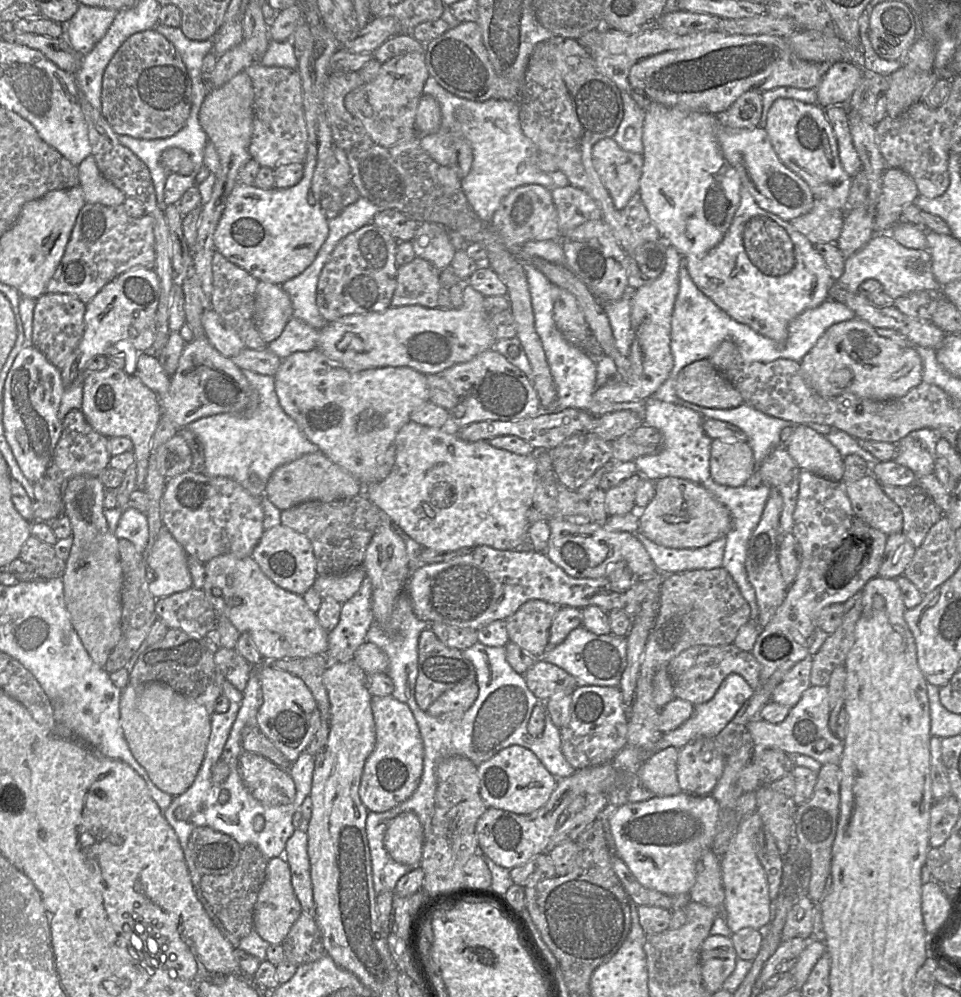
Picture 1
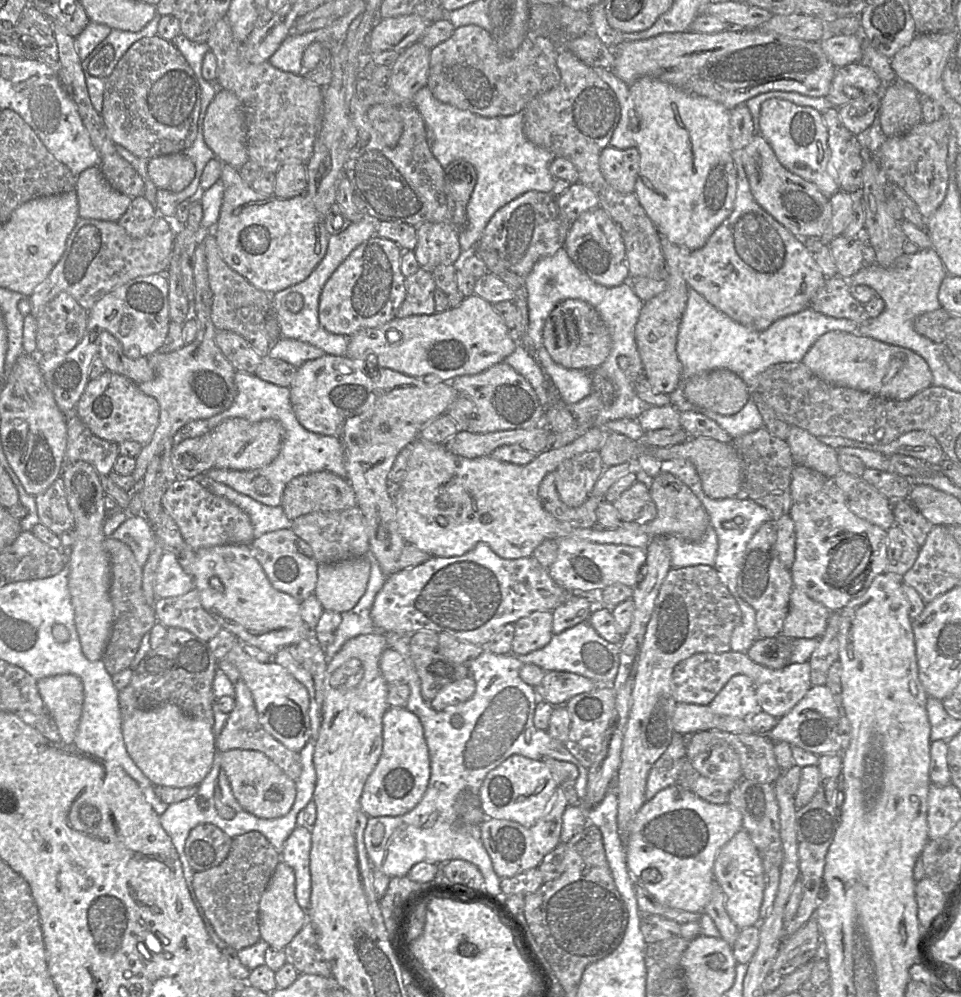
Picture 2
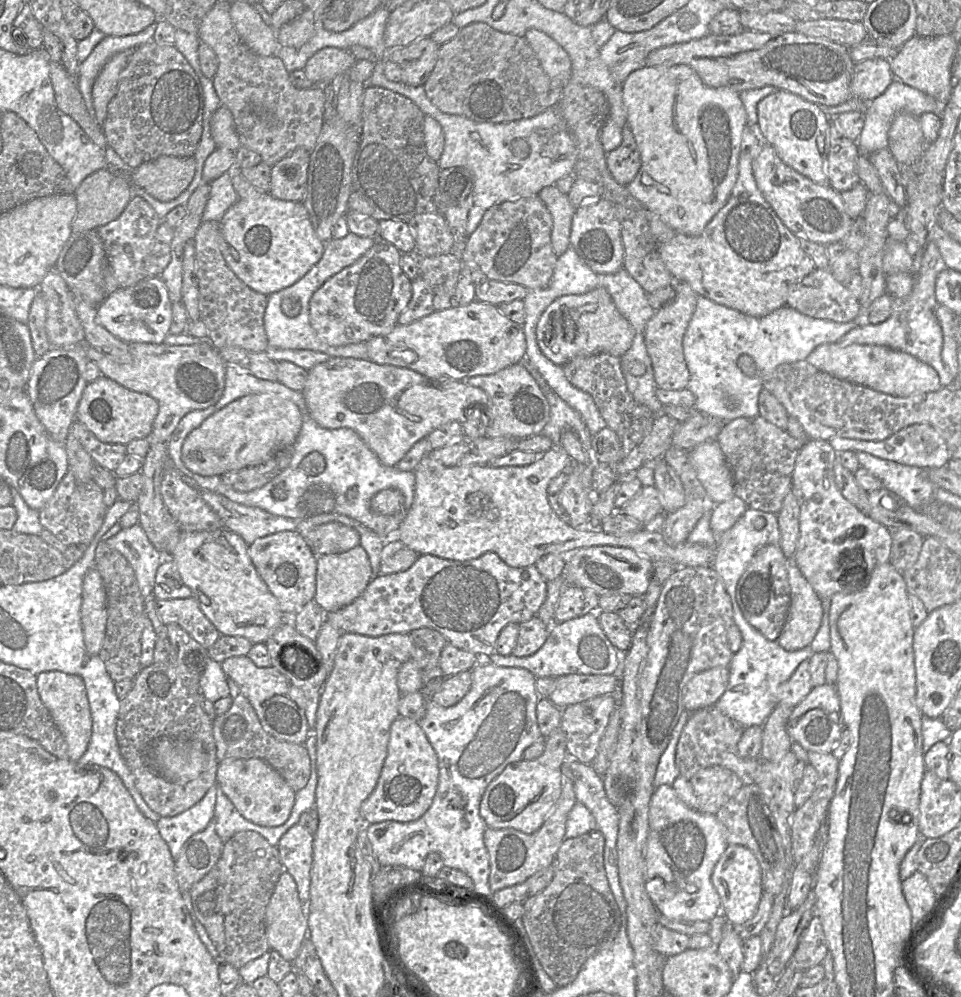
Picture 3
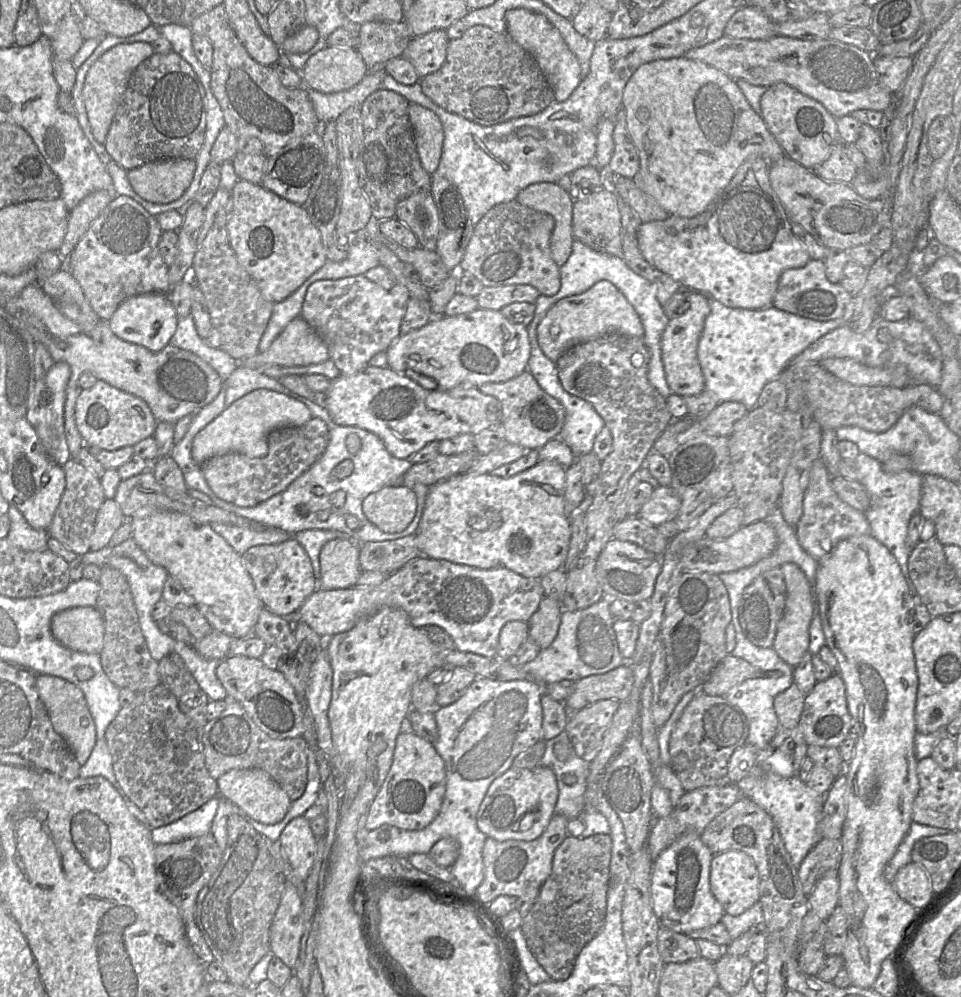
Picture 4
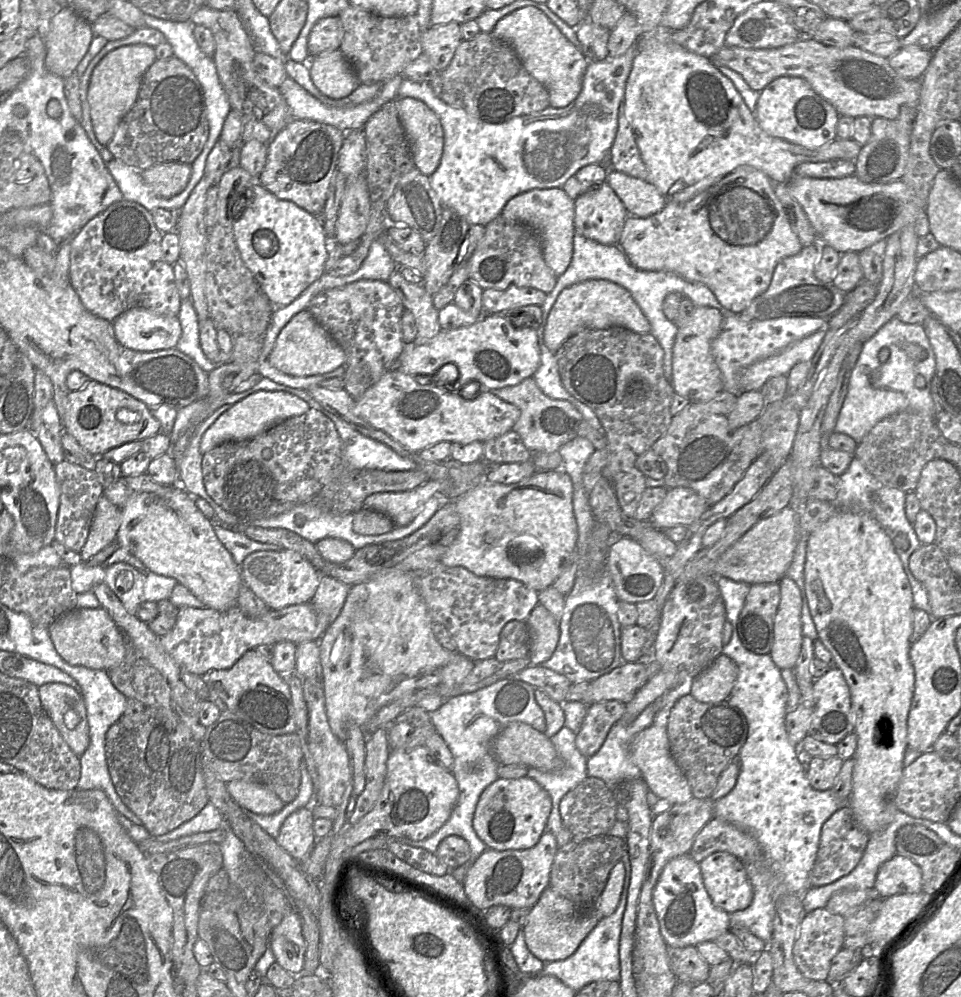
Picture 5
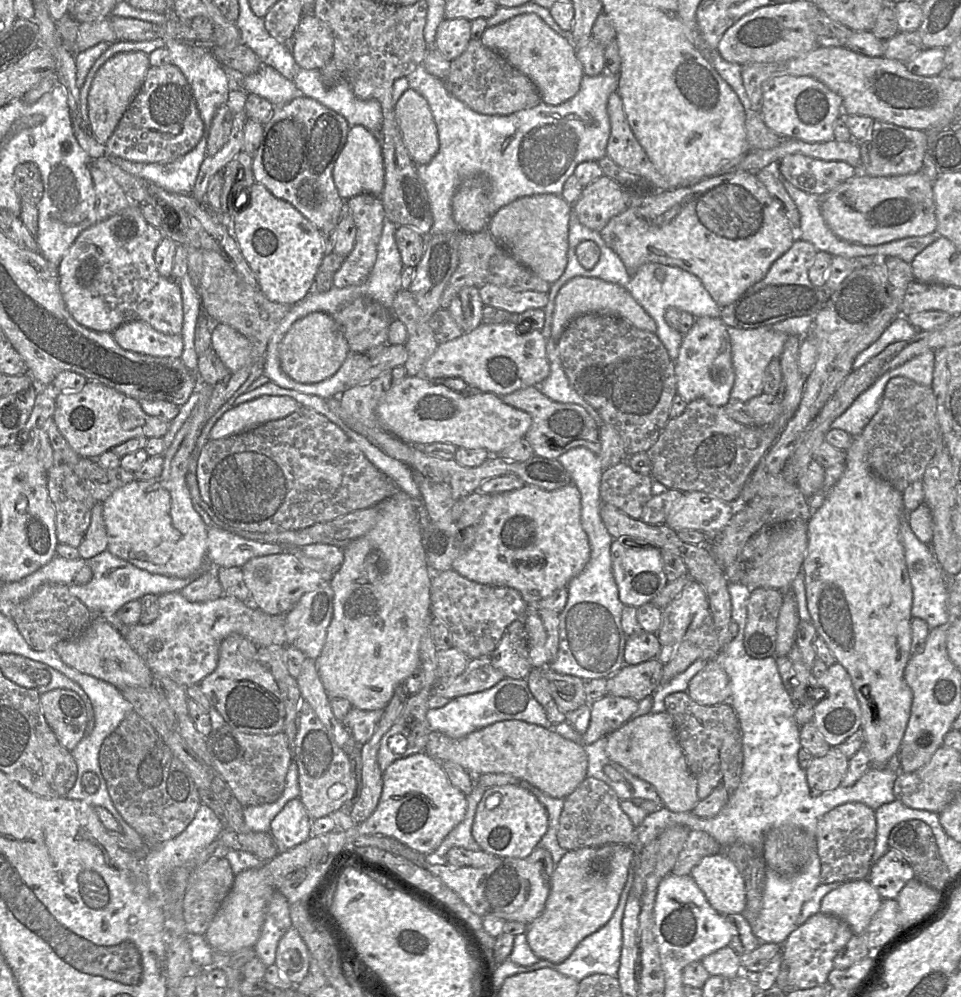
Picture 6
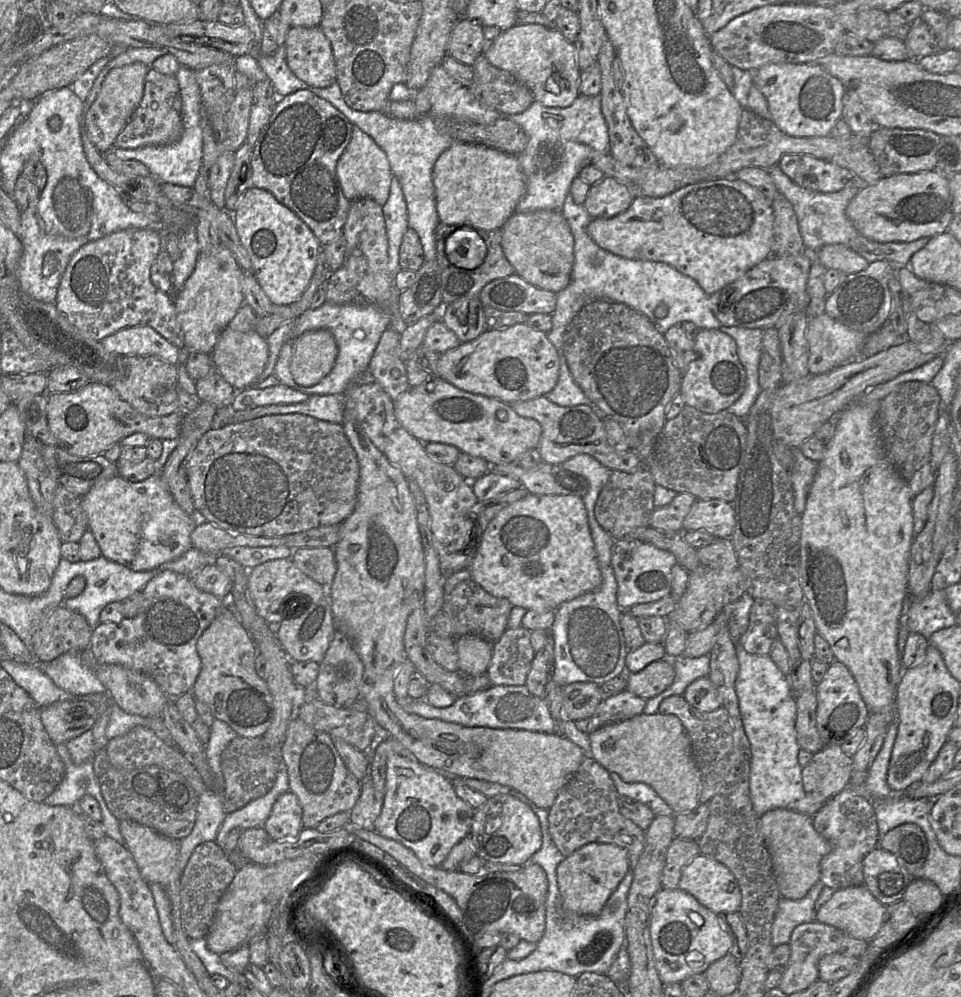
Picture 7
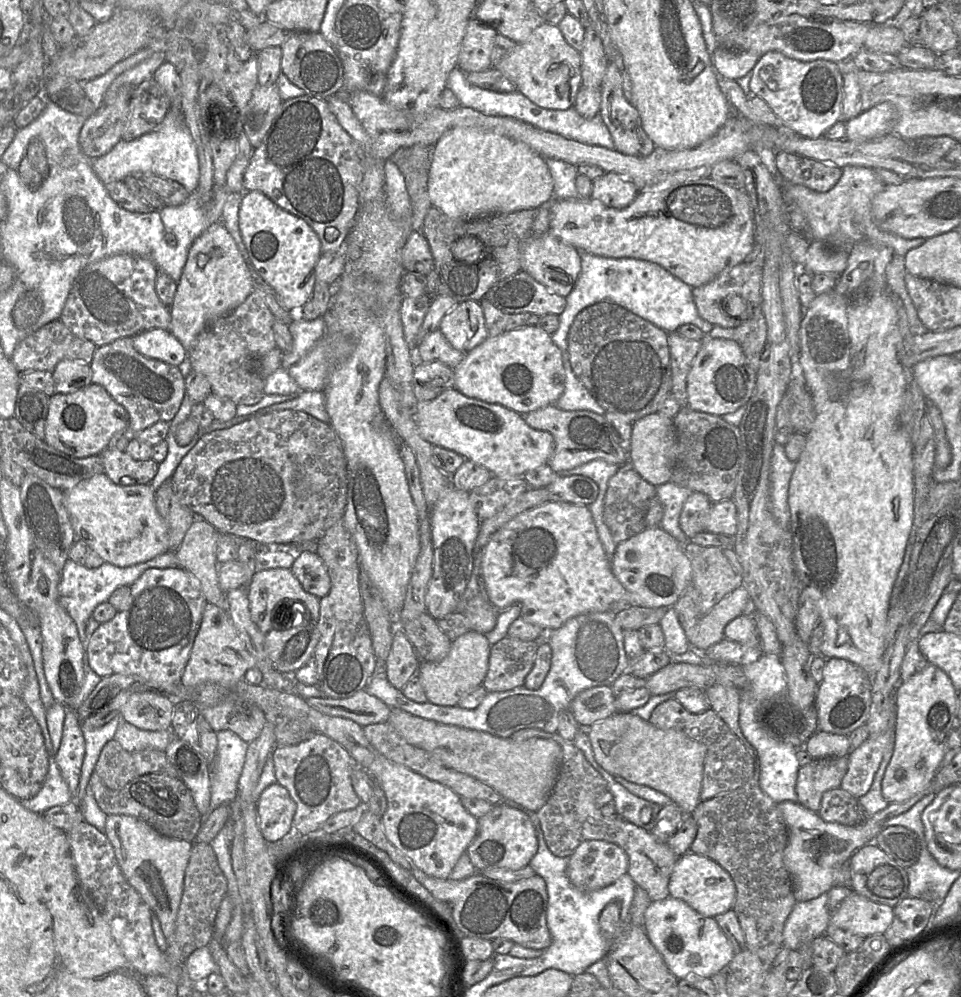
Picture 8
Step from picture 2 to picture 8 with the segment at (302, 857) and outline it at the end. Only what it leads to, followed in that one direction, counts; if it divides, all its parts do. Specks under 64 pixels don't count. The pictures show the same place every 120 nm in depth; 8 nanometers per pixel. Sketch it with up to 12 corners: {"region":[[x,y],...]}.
{"region":[[278,783],[256,801],[267,843],[291,832],[296,803]]}

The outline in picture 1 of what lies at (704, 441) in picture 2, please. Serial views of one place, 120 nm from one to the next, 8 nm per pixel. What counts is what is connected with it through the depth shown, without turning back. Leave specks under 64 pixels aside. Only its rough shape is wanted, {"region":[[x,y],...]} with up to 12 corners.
{"region":[[713,439],[715,483],[745,484],[756,463],[747,442]]}

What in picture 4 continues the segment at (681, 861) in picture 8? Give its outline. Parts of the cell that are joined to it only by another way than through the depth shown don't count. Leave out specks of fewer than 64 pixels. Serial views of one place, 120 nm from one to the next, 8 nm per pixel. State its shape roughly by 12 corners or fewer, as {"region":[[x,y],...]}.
{"region":[[745,852],[714,855],[709,881],[726,914],[759,901]]}

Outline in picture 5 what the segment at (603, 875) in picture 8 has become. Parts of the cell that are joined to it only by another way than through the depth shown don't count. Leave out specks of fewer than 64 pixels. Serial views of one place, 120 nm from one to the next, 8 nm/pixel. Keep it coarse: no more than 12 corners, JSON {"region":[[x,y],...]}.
{"region":[[619,861],[589,910],[549,886],[522,927],[544,963],[567,959],[617,908]]}

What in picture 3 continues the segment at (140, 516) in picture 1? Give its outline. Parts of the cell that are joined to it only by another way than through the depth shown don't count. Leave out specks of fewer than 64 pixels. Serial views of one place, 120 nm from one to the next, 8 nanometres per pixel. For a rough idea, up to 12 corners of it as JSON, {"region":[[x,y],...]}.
{"region":[[139,523],[106,543],[133,568],[143,600],[154,594],[160,553]]}

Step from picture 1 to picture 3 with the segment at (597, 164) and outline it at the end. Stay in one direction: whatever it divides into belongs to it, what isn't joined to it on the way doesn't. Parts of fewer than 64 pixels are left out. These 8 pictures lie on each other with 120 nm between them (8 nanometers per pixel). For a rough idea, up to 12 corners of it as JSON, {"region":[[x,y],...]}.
{"region":[[630,126],[606,155],[613,178],[628,185],[641,166]]}

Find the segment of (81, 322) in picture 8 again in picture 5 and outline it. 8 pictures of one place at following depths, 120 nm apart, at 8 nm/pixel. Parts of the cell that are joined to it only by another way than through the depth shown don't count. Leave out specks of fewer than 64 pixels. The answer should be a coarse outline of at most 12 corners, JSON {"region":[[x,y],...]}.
{"region":[[123,199],[72,238],[69,278],[111,323],[178,316],[149,210]]}

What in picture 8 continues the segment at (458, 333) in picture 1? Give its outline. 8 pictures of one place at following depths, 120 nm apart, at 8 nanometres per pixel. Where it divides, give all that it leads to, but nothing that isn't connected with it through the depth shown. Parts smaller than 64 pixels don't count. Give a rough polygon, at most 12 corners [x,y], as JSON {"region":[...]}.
{"region":[[537,325],[488,336],[453,373],[520,415],[555,404],[561,351]]}

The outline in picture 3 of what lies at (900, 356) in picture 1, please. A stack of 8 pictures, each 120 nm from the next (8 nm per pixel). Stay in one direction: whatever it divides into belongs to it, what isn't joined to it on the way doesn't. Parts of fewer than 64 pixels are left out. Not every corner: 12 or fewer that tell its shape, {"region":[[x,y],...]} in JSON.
{"region":[[881,345],[816,347],[806,361],[893,396],[942,387],[929,364]]}

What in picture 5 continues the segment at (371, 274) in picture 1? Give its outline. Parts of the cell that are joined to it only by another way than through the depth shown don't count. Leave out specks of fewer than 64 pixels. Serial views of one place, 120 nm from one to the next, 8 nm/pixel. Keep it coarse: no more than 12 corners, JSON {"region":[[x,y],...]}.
{"region":[[386,281],[317,294],[307,310],[346,354],[357,400],[402,353]]}

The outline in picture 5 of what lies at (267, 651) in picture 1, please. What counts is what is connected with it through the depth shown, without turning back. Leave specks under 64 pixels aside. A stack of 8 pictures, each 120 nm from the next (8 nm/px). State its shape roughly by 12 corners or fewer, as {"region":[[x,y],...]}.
{"region":[[181,480],[131,497],[116,537],[205,607],[237,606],[240,566]]}

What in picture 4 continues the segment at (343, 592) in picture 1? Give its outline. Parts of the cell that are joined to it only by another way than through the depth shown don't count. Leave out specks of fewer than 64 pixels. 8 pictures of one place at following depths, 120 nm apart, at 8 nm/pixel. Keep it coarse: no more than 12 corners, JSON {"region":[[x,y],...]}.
{"region":[[337,538],[321,548],[318,589],[356,585],[359,546]]}

